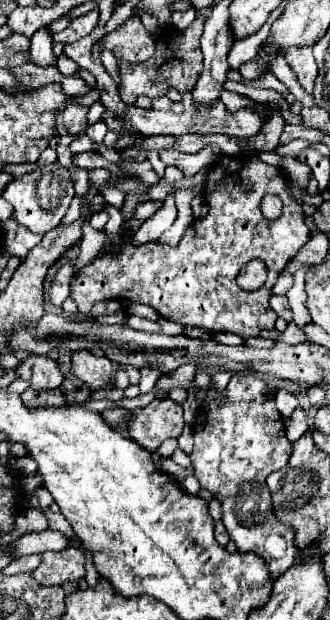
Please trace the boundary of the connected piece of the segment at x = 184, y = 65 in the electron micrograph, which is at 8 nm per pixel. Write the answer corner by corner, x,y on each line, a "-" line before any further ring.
197,17
179,37
179,41
171,41
171,31
161,31
159,43
157,43
157,53
143,63
127,63
127,61
117,61
119,71
121,71
121,87
119,95
125,103
135,103
139,95
147,97
159,97
165,95
169,87
175,87
177,91
187,91
193,89
199,69
203,69
201,61
203,55
199,53
199,33
203,33
203,21
205,17

